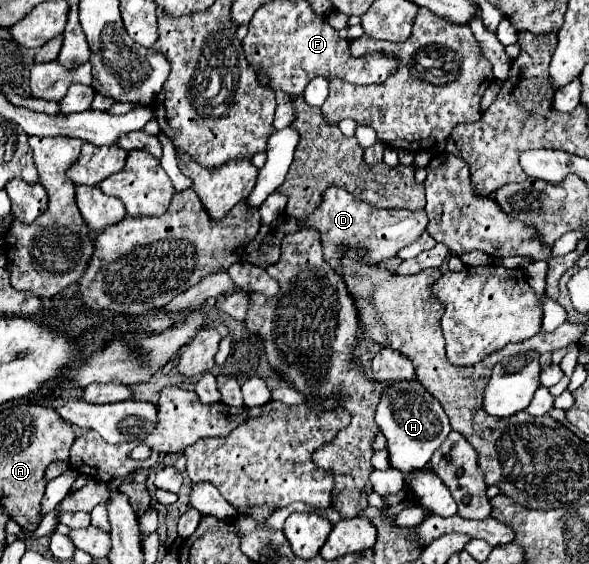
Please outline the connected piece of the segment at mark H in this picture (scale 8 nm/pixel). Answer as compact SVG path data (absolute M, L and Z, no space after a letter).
M394 381L390 383L376 405L376 423L386 437L386 449L390 467L400 473L424 469L432 453L444 443L452 431L442 405L418 383L418 381Z

